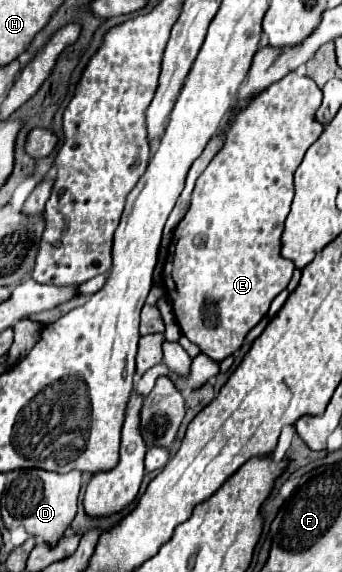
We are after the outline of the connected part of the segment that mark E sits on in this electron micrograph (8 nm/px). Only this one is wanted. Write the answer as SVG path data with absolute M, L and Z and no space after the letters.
M289 71L281 81L249 99L245 107L229 113L227 119L231 119L231 123L227 123L223 147L197 179L191 193L191 207L175 229L163 267L165 293L171 299L183 335L199 345L201 353L215 361L223 361L241 347L245 335L269 311L275 295L279 295L291 281L295 265L281 255L281 235L295 195L293 173L309 145L313 145L325 131L315 119L321 99L323 93L313 79Z

